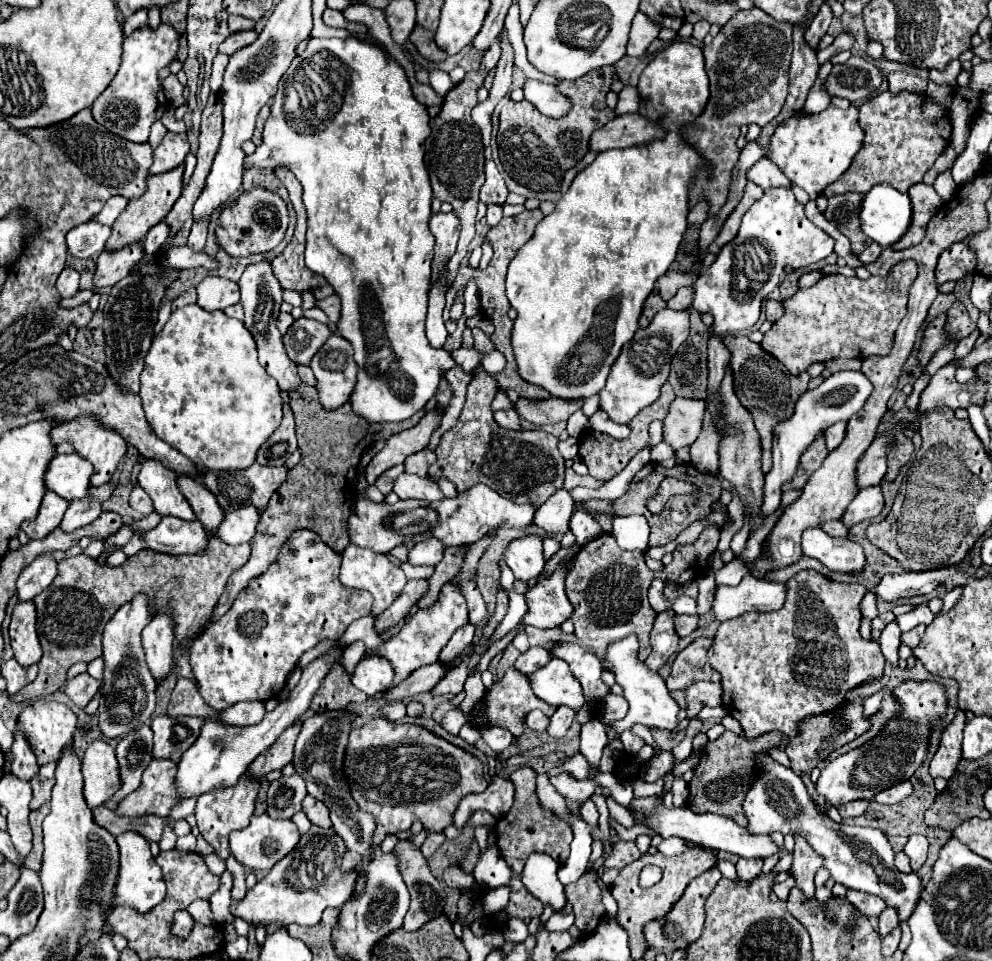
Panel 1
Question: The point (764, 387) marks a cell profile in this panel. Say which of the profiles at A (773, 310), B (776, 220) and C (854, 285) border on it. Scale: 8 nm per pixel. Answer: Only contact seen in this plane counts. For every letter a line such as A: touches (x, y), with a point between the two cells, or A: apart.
A: apart
B: touches (734, 333)
C: touches (780, 361)

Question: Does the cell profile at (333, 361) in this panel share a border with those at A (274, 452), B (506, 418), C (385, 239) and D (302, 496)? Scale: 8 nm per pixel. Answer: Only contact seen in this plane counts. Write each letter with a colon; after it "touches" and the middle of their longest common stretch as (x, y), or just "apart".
A: apart
B: apart
C: touches (353, 361)
D: touches (323, 407)

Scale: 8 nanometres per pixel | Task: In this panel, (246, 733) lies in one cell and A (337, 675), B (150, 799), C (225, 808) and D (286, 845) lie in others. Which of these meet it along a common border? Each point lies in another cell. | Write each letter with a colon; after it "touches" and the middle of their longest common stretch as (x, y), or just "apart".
A: touches (318, 687)
B: touches (173, 778)
C: touches (223, 788)
D: apart

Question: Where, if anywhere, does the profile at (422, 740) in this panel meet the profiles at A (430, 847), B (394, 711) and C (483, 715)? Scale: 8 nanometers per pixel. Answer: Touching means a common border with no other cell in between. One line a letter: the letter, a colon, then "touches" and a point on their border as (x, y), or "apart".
A: touches (434, 831)
B: touches (390, 719)
C: apart

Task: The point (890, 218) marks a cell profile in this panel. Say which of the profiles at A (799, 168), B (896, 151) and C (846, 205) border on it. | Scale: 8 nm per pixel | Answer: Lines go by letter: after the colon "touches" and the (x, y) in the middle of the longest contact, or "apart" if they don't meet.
A: apart
B: touches (887, 183)
C: touches (859, 222)

